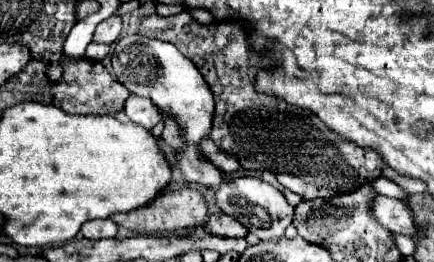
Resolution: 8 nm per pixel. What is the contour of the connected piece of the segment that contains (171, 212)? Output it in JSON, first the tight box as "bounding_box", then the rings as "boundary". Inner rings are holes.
{"bounding_box":[112,189,208,235],"boundary":[[[178,189],[178,191],[166,191],[164,195],[160,195],[160,199],[156,199],[152,205],[148,207],[140,207],[140,211],[132,211],[130,215],[114,215],[112,221],[120,227],[138,231],[142,235],[164,235],[176,229],[184,229],[184,227],[198,227],[204,225],[208,219],[208,207],[204,197],[196,191],[196,189]]]}

